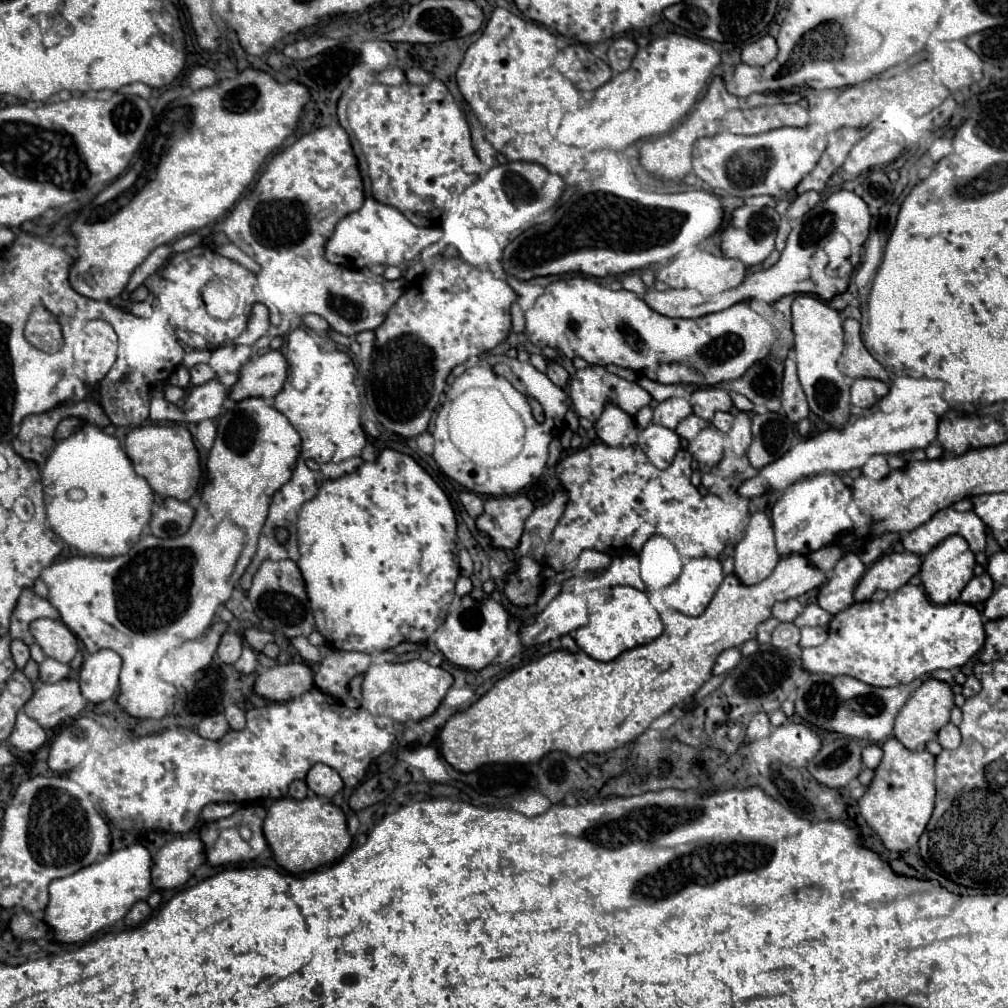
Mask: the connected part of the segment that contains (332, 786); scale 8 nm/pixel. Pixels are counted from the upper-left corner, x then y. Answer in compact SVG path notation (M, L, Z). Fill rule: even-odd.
M317 763L309 769L305 783L315 795L321 795L321 797L333 797L343 789L343 781L339 773L323 763Z

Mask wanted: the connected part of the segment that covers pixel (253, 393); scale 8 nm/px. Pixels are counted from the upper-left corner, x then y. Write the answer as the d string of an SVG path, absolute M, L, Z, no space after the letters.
M263 351L249 359L245 367L239 371L237 383L229 389L231 401L259 397L265 399L269 405L273 397L281 391L283 381L287 377L287 361L281 351Z

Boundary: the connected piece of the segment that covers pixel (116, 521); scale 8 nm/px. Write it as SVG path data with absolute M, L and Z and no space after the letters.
M85 425L73 435L69 435L67 439L59 441L59 445L49 455L47 463L41 469L41 485L43 485L43 495L45 495L49 527L67 545L87 555L99 555L99 557L125 555L139 541L143 527L151 519L149 509L153 509L155 495L149 489L149 483L133 471L133 465L129 457L125 455L121 443L113 435L103 433L95 425Z

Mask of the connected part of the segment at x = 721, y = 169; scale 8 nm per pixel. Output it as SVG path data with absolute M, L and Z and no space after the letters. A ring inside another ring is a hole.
M819 123L807 125L805 129L781 127L751 137L735 133L717 133L713 137L699 139L693 145L693 173L705 183L709 183L713 189L725 189L735 197L783 197L793 193L797 183L805 175L809 175L809 171L813 171L825 147L827 131Z

